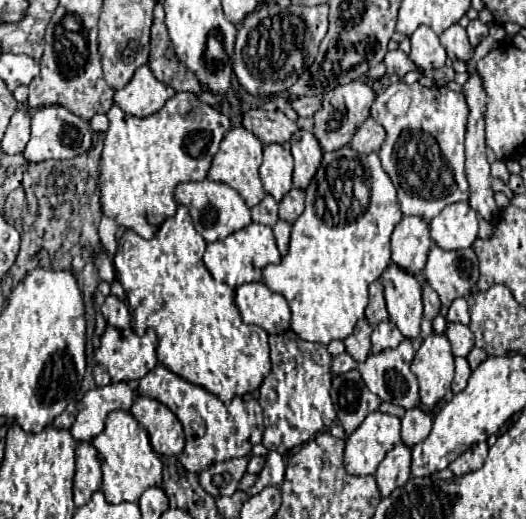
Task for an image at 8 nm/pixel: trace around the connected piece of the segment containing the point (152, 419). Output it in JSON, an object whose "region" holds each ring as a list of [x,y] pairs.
{"region":[[[135,396],[131,414],[147,430],[149,442],[157,454],[179,454],[185,446],[185,436],[177,416],[161,402],[149,396]]]}

